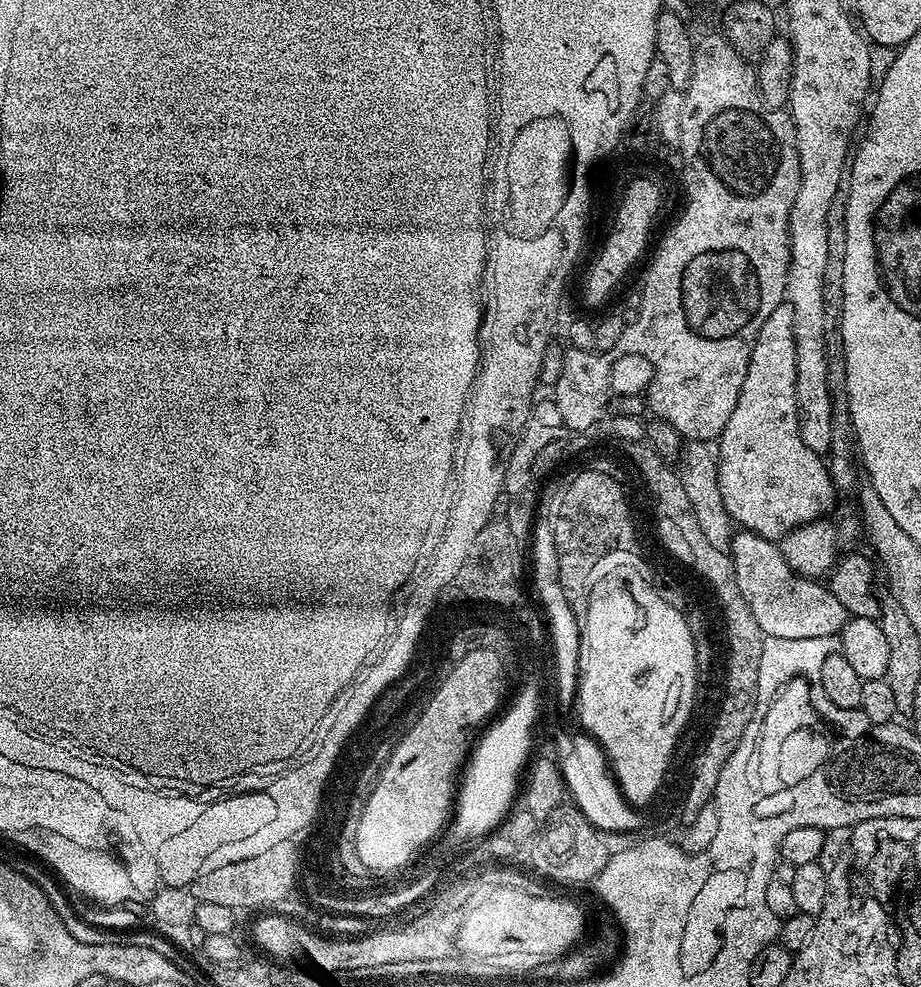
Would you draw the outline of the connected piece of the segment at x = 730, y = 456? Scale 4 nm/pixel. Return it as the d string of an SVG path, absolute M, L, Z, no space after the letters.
M787 302L779 304L774 310L774 314L770 314L770 318L766 318L766 322L762 322L762 330L758 330L758 338L752 347L750 354L750 362L746 370L746 382L742 382L742 394L738 394L738 406L734 406L734 414L730 414L730 422L726 422L726 426L721 430L718 443L720 445L720 455L717 458L717 474L718 486L721 487L722 499L726 504L726 510L729 517L741 529L756 532L762 538L773 542L780 542L788 535L789 532L801 527L812 520L818 520L827 517L832 507L836 504L838 491L832 484L831 474L828 471L828 465L822 459L821 453L810 450L810 446L806 446L806 442L802 442L802 434L800 433L800 400L796 397L796 375L798 374L798 358L796 357L796 347L794 346L794 310Z

